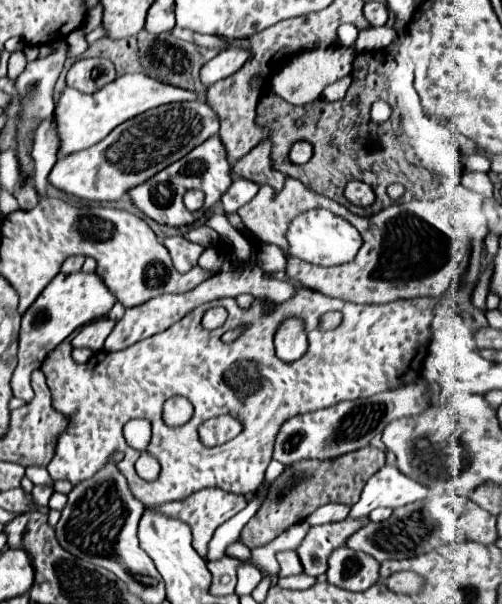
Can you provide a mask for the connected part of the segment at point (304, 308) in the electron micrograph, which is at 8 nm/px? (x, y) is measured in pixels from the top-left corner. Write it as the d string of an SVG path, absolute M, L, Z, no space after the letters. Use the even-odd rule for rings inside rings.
M297 287L289 301L273 305L260 298L247 309L241 309L235 298L205 303L193 309L193 313L187 313L177 325L165 329L165 333L137 341L121 351L99 351L83 365L73 361L71 343L63 341L49 353L41 367L53 395L53 407L71 417L47 471L55 481L79 485L103 469L111 455L123 453L125 459L117 463L117 469L127 479L133 497L145 507L179 501L205 487L253 495L265 481L265 469L273 459L277 433L287 419L347 399L363 399L397 389L419 377L419 349L429 341L429 325L437 305L443 305L443 297L357 305ZM217 305L223 305L229 317L223 327L207 331L201 327L201 317ZM329 311L339 311L343 321L339 327L323 331L319 327L321 315ZM289 315L301 317L309 335L307 353L293 363L281 361L273 347L273 333L279 321ZM243 323L249 323L249 329L235 343L227 345L221 341L225 331ZM175 395L187 397L195 407L191 421L183 427L167 427L161 419L163 403ZM219 415L231 415L243 421L245 429L231 443L209 449L199 441L197 429L207 419ZM137 417L153 425L147 453L161 465L155 481L145 481L137 475L133 465L141 457L141 451L127 445L123 437L125 423Z

